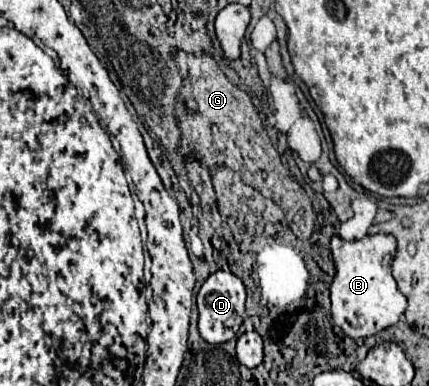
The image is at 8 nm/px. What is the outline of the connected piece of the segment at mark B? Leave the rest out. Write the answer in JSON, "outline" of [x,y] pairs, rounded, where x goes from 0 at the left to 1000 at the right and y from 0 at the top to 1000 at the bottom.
{"outline":[[[916,606],[851,611],[828,627],[809,627],[790,611],[772,617],[772,653],[786,694],[786,710],[772,731],[772,819],[809,870],[869,870],[883,855],[925,839],[935,813],[944,808],[949,772],[935,762],[911,710],[921,648],[925,627]]]}

